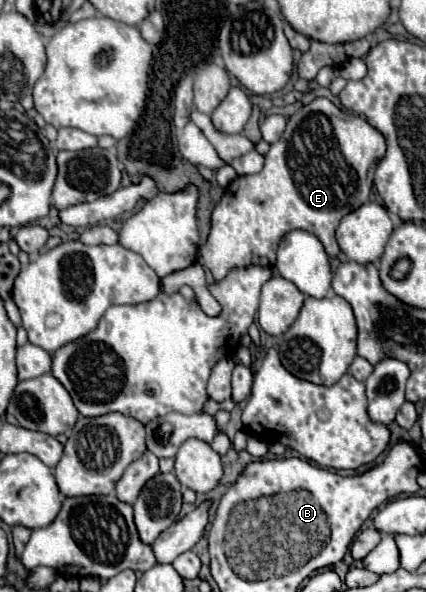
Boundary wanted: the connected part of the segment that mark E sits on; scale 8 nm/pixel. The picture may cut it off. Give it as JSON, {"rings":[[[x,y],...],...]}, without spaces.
{"rings":[[[328,98],[312,100],[310,104],[302,106],[296,114],[288,118],[282,138],[276,144],[272,144],[270,152],[264,156],[266,158],[264,168],[252,176],[238,176],[228,184],[230,188],[224,190],[222,200],[216,204],[212,212],[210,234],[206,244],[200,248],[198,264],[202,266],[206,264],[216,282],[224,280],[228,272],[232,272],[234,268],[244,268],[252,264],[272,268],[276,260],[278,242],[286,232],[294,228],[314,234],[322,242],[330,258],[338,256],[340,248],[336,244],[334,230],[346,214],[354,212],[356,208],[368,202],[372,192],[374,170],[384,154],[386,154],[386,138],[364,118],[354,116],[352,120],[346,120],[344,112],[338,106],[334,106]]]}

